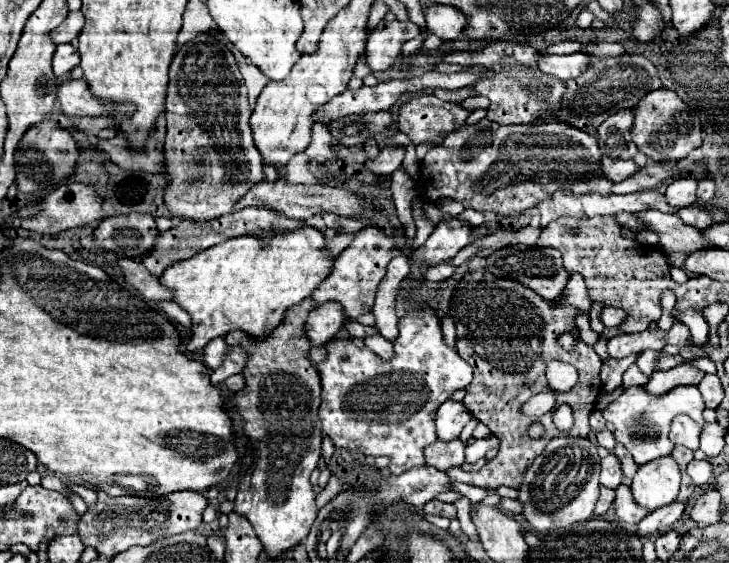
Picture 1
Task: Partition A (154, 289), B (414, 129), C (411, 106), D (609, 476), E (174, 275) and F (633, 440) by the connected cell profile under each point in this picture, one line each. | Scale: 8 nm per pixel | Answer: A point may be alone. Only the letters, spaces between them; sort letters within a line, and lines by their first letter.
A
B C
D
E
F

